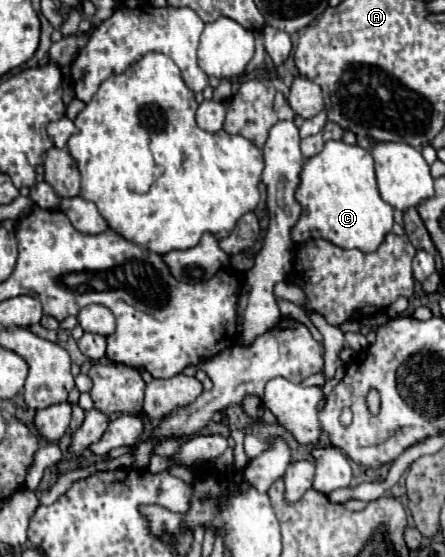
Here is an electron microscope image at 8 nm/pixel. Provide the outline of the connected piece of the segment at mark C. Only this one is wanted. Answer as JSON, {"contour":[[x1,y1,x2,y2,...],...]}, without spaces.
{"contour":[[330,140,324,144,320,154,306,160,300,178,296,198,302,204,302,216,292,230,294,244,302,244,310,238,322,238,340,248,374,252,392,230,392,206,380,198,374,176,374,160,368,150,344,144,342,140]]}

